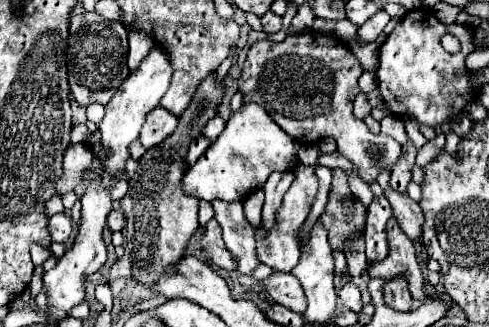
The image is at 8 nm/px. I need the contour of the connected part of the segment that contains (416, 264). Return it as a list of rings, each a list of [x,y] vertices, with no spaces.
[[[389,219],[387,223],[387,239],[389,239],[389,257],[381,263],[369,265],[369,277],[387,279],[387,277],[395,277],[397,271],[401,271],[407,275],[411,295],[417,301],[429,299],[425,291],[427,283],[421,271],[421,259],[417,257],[417,249],[411,243],[411,239],[403,235],[403,231],[397,227],[397,221],[393,219]]]

